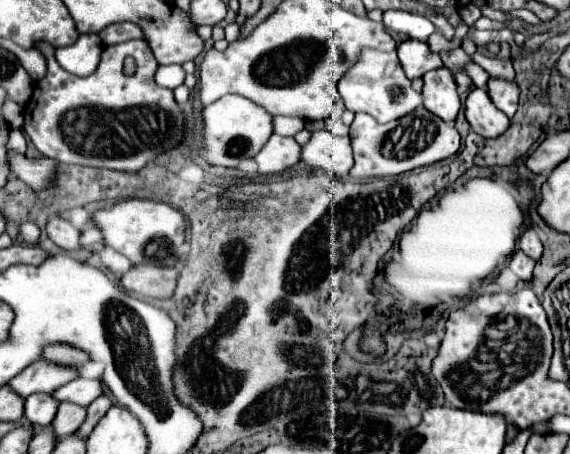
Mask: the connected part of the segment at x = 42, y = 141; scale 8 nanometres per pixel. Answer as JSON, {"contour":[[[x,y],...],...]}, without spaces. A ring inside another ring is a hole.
{"contour":[[[138,39],[104,47],[98,69],[88,77],[66,73],[54,59],[52,45],[38,43],[36,47],[46,57],[48,73],[36,83],[32,95],[34,107],[28,107],[30,123],[24,123],[22,129],[44,157],[60,163],[134,173],[184,141],[186,117],[174,93],[152,81],[152,71],[158,69],[158,61],[146,41]],[[128,55],[136,61],[132,75],[124,73],[124,57]]]}

